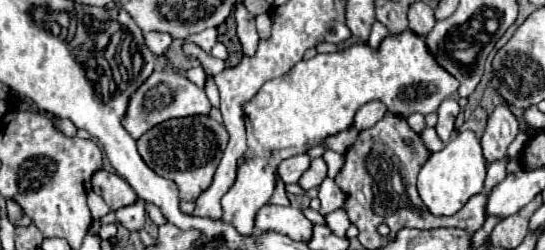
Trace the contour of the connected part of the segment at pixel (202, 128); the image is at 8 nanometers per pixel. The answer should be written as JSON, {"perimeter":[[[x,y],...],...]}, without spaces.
{"perimeter":[[[207,117],[207,121],[165,121],[151,127],[137,139],[143,161],[157,175],[177,183],[181,201],[195,201],[211,185],[225,145],[227,129],[211,117]]]}

